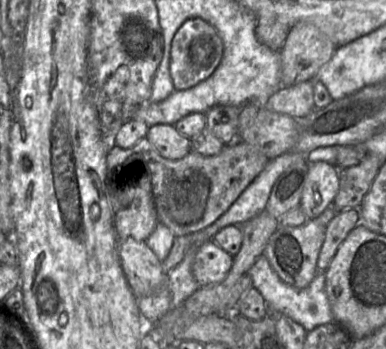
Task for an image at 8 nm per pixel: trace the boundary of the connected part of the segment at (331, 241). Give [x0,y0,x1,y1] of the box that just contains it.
[317,208,360,271]

